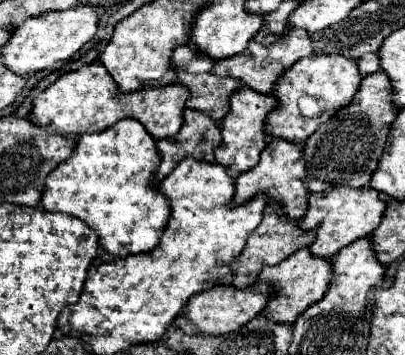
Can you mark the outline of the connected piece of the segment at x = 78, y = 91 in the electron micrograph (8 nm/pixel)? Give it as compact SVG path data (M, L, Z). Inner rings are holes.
M92 62L82 66L80 70L62 74L52 86L40 92L34 98L34 106L28 120L50 134L82 136L90 132L100 132L102 128L108 128L122 118L134 118L146 128L146 132L150 132L150 136L160 140L178 134L182 126L186 98L186 88L178 84L170 84L164 88L144 88L124 94L118 90L106 68L100 62Z

